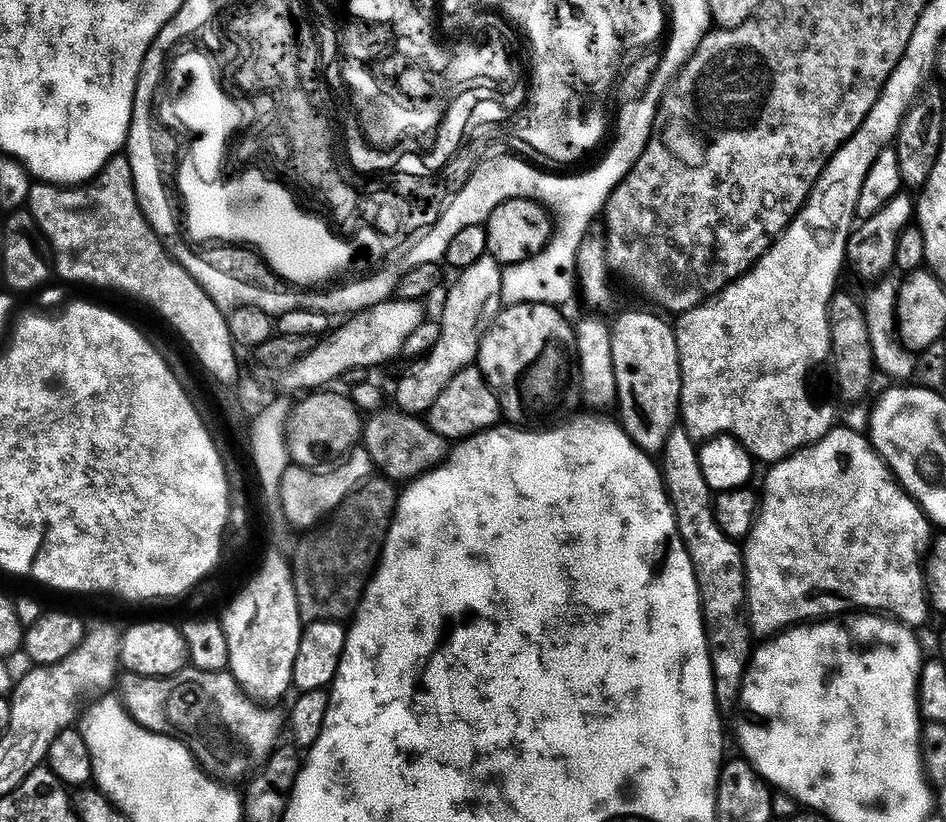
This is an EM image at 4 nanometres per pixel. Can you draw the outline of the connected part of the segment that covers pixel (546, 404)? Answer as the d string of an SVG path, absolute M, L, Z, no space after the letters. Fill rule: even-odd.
M533 302L529 304L510 305L499 312L485 330L484 337L481 339L480 354L478 359L478 367L482 375L487 378L488 384L492 387L496 394L496 403L500 406L503 419L512 426L559 426L569 419L568 416L576 407L580 408L581 401L581 385L580 385L580 362L577 359L576 350L576 328L574 324L563 316L561 309L555 304L546 304L543 302Z

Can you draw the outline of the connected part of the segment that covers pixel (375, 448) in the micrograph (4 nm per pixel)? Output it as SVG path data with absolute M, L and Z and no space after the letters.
M381 410L367 417L362 437L362 448L368 451L367 459L379 471L381 468L384 471L381 473L393 482L408 482L441 467L450 455L450 441L435 432L423 419L399 410L391 411Z

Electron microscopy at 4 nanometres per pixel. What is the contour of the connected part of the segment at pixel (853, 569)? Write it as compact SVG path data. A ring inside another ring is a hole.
M837 426L828 435L821 438L817 444L809 444L807 448L801 448L787 460L781 460L780 463L771 465L767 472L768 477L764 480L764 497L763 494L759 497L758 511L755 514L751 532L748 533L746 543L742 548L744 570L748 582L746 615L750 621L753 637L772 638L778 632L775 624L781 624L779 627L787 630L807 621L809 619L807 616L812 612L808 599L815 592L825 592L828 596L841 596L842 599L857 604L860 607L857 609L860 610L875 610L880 614L891 614L900 623L907 624L909 628L920 630L920 627L928 620L928 612L930 613L926 572L922 567L922 552L920 556L920 543L928 536L930 521L925 516L924 509L894 479L891 468L884 463L880 453L872 447L869 437L859 432L852 432L847 426Z

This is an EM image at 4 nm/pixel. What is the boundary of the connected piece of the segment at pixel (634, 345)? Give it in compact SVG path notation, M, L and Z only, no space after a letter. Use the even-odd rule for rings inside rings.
M652 312L622 313L616 324L611 325L611 333L619 423L625 434L643 452L660 454L663 453L670 434L678 428L682 382L676 329L663 320L663 315ZM637 402L640 408L636 408Z

